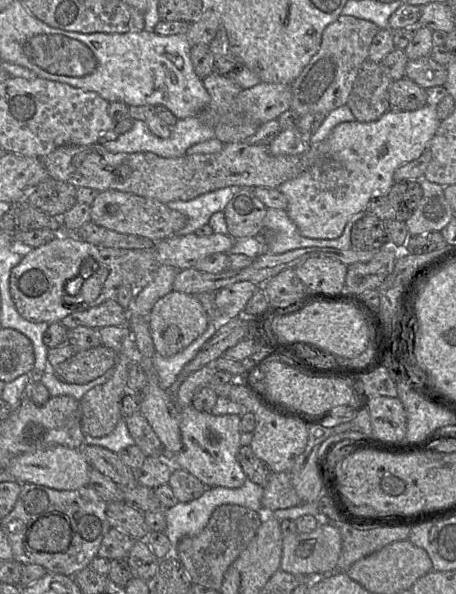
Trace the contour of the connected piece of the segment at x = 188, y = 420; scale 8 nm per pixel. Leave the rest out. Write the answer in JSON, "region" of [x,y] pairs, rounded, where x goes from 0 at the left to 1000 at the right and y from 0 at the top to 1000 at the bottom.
{"region":[[[421,682],[397,689],[395,729],[399,758],[386,766],[362,759],[360,774],[379,786],[408,791],[434,805],[452,820],[491,820],[518,823],[529,820],[542,803],[522,778],[526,747],[524,699],[471,700],[465,695],[430,690]]]}

